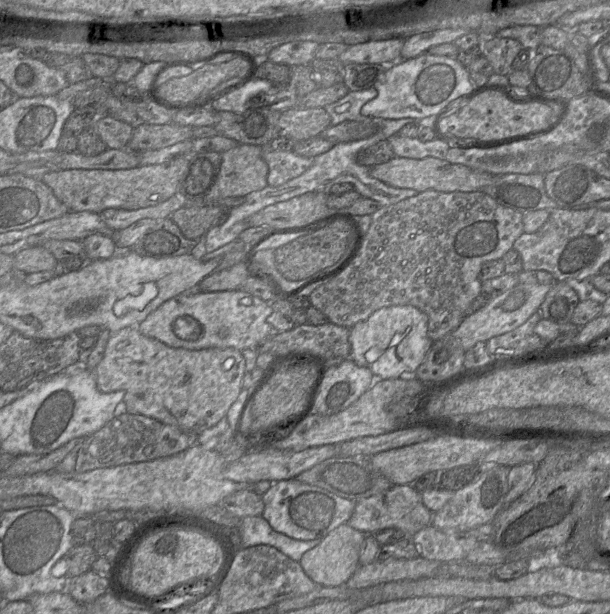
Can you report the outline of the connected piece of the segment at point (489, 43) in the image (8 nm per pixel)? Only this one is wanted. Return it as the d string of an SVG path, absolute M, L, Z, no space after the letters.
M499 36L486 37L481 43L481 55L499 75L508 75L512 71L512 63L522 49L518 40Z

